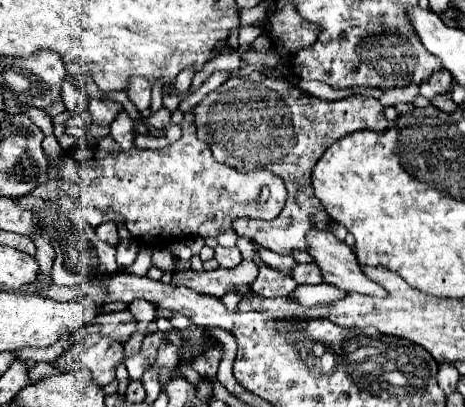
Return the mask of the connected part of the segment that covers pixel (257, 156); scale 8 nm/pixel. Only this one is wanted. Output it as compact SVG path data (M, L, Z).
M254 73L254 101L252 103L240 103L236 99L238 97L228 91L214 91L200 105L194 107L198 139L204 141L206 145L222 147L226 151L224 163L228 167L234 167L236 171L246 173L252 169L270 169L274 175L278 175L286 183L288 201L286 201L286 209L282 209L282 213L272 221L254 221L248 217L240 217L232 223L232 227L240 237L246 237L246 239L254 241L256 245L262 245L264 249L270 249L278 255L290 255L292 251L308 251L308 243L306 243L308 231L310 229L328 231L328 227L330 227L330 217L328 217L324 205L320 203L320 199L316 199L314 189L312 189L310 175L312 175L314 165L322 157L324 149L328 149L334 141L338 141L350 133L364 131L364 129L370 129L376 133L386 131L388 121L384 117L384 105L380 101L376 101L374 97L364 97L364 95L352 95L342 101L320 101L320 99L296 89L290 81L270 79L264 73Z

